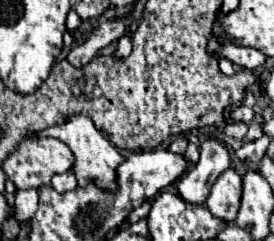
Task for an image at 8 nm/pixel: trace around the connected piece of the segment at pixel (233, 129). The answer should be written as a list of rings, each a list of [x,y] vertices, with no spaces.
[[[240,121],[238,123],[230,123],[230,125],[226,125],[224,133],[230,135],[230,137],[234,137],[234,139],[244,139],[246,133],[248,133],[248,125],[240,123]]]

